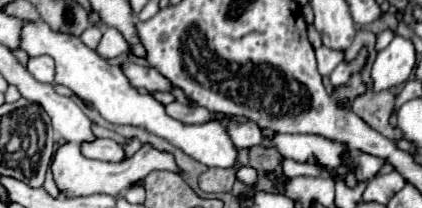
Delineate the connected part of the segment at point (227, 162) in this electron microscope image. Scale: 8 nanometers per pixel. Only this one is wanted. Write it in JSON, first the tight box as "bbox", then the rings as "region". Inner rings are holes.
{"bbox":[21,22,237,168],"region":[[[25,22],[21,34],[21,50],[51,50],[51,54],[59,54],[57,62],[57,84],[67,86],[79,98],[87,98],[101,112],[105,120],[111,124],[131,124],[145,128],[147,132],[165,138],[173,146],[181,148],[187,156],[209,168],[233,168],[237,164],[237,146],[233,144],[227,128],[221,122],[205,122],[205,124],[185,124],[171,118],[165,112],[165,106],[157,102],[151,94],[139,94],[123,74],[121,66],[113,66],[103,60],[95,50],[87,48],[79,38],[71,34],[61,34],[49,30],[45,22]]]}

